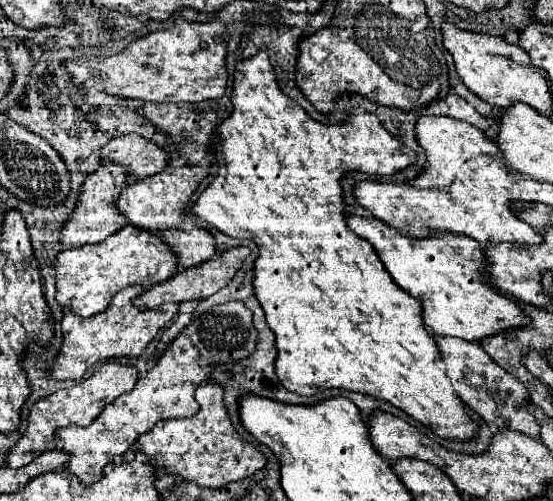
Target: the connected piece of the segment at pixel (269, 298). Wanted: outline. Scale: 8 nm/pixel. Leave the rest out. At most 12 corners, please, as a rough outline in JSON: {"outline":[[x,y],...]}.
{"outline":[[234,73],[192,215],[260,257],[276,375],[478,433],[422,305],[346,225],[416,153]]}

